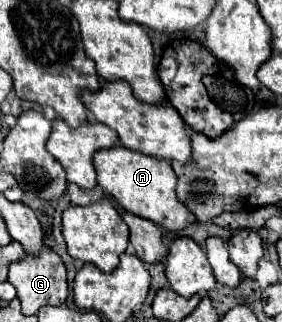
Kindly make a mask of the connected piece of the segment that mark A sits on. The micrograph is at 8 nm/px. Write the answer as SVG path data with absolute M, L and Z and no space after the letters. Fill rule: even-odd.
M115 147L97 151L93 163L97 171L97 183L103 187L105 195L113 197L127 213L149 219L171 233L179 233L195 223L195 215L175 195L177 175L169 161L159 161L125 147Z

